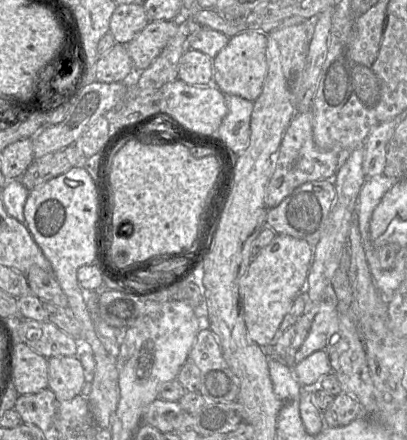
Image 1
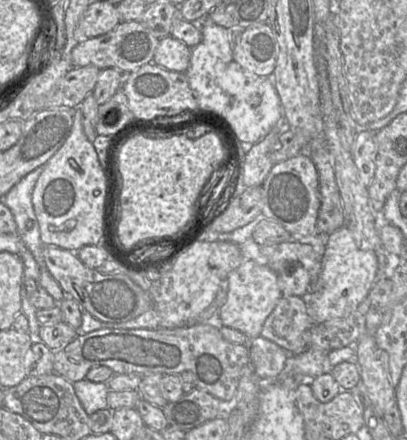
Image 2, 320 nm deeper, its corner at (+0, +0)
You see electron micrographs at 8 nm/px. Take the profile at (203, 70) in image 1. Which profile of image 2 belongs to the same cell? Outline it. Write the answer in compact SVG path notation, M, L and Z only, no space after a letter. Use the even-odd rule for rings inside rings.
M171 35L160 38L153 63L170 71L185 72L190 63L191 48Z

